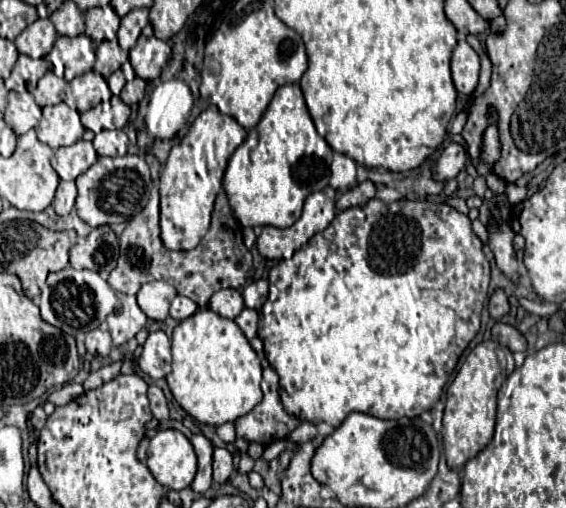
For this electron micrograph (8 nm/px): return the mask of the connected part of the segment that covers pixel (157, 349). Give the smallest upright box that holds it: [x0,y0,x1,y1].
[138,331,172,379]

